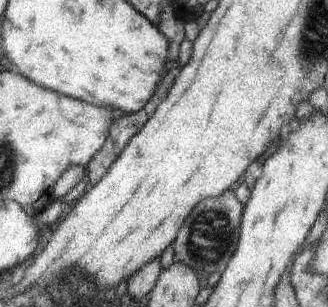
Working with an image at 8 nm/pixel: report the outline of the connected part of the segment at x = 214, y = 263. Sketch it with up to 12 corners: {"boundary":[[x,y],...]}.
{"boundary":[[228,190],[197,203],[172,244],[174,262],[222,274],[244,206]]}

